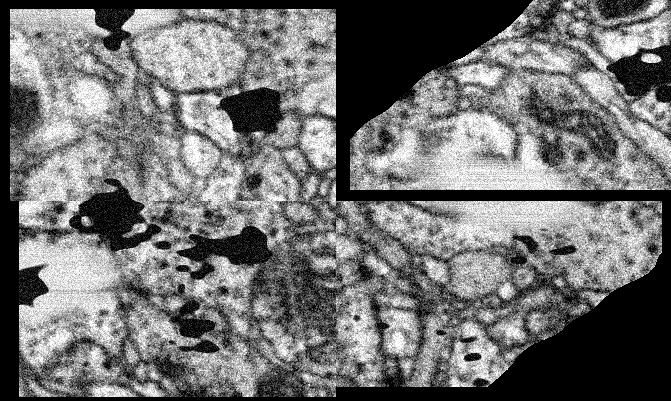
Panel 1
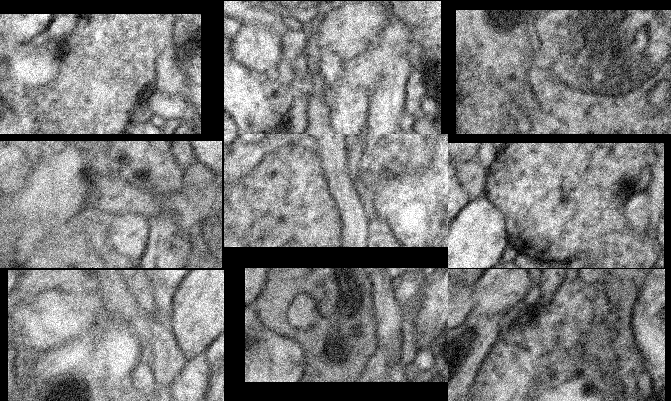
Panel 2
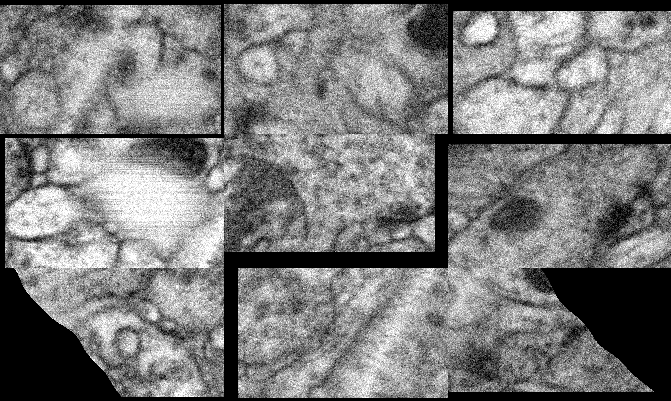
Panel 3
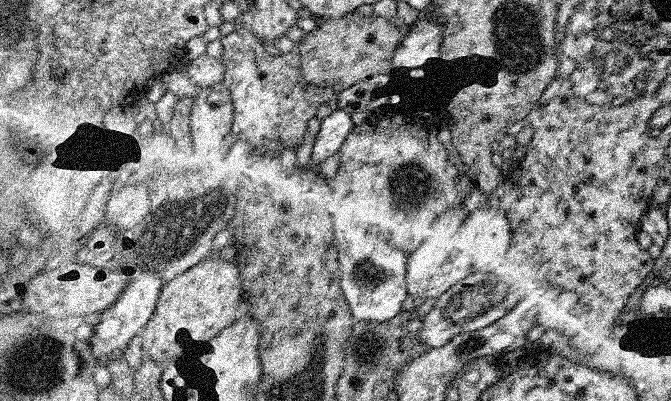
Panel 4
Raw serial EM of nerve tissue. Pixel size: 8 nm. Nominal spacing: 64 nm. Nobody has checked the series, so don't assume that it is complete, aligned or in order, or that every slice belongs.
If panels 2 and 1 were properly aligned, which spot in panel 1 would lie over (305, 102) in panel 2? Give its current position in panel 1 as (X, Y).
(389, 265)

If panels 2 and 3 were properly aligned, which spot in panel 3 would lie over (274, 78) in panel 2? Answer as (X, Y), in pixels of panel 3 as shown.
(52, 58)

